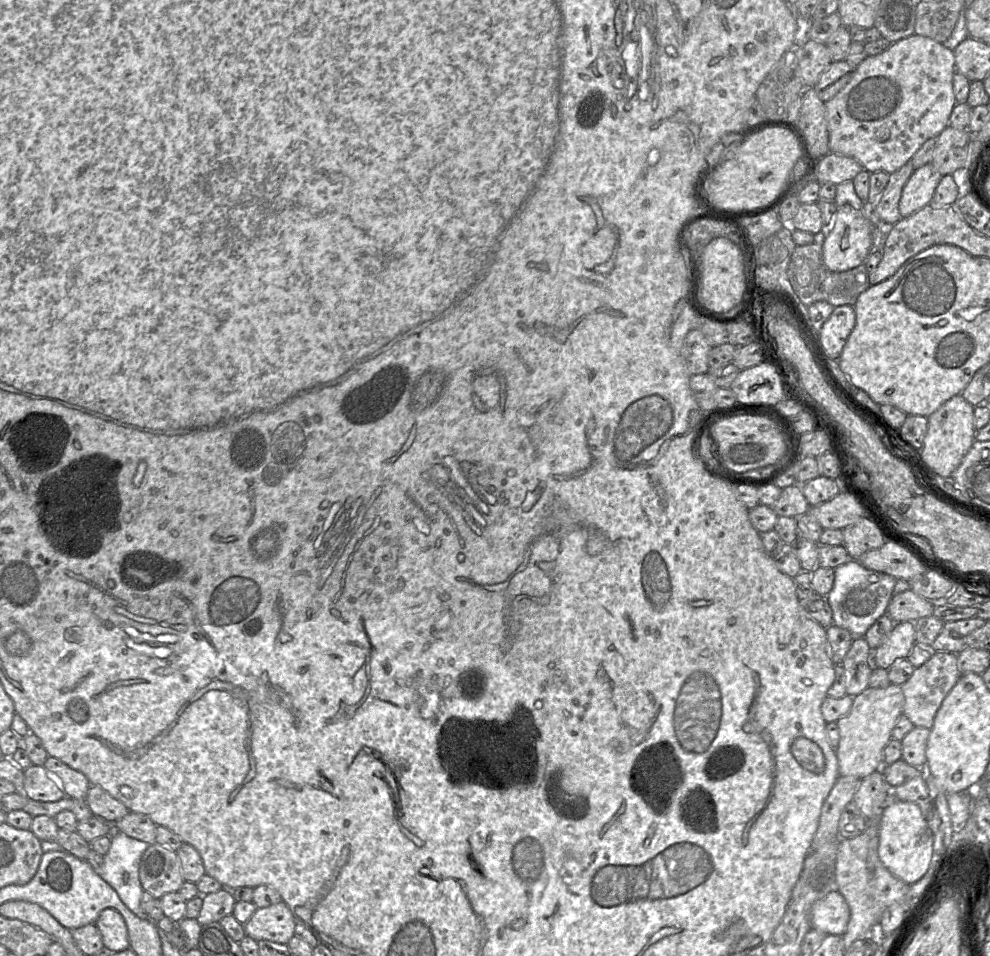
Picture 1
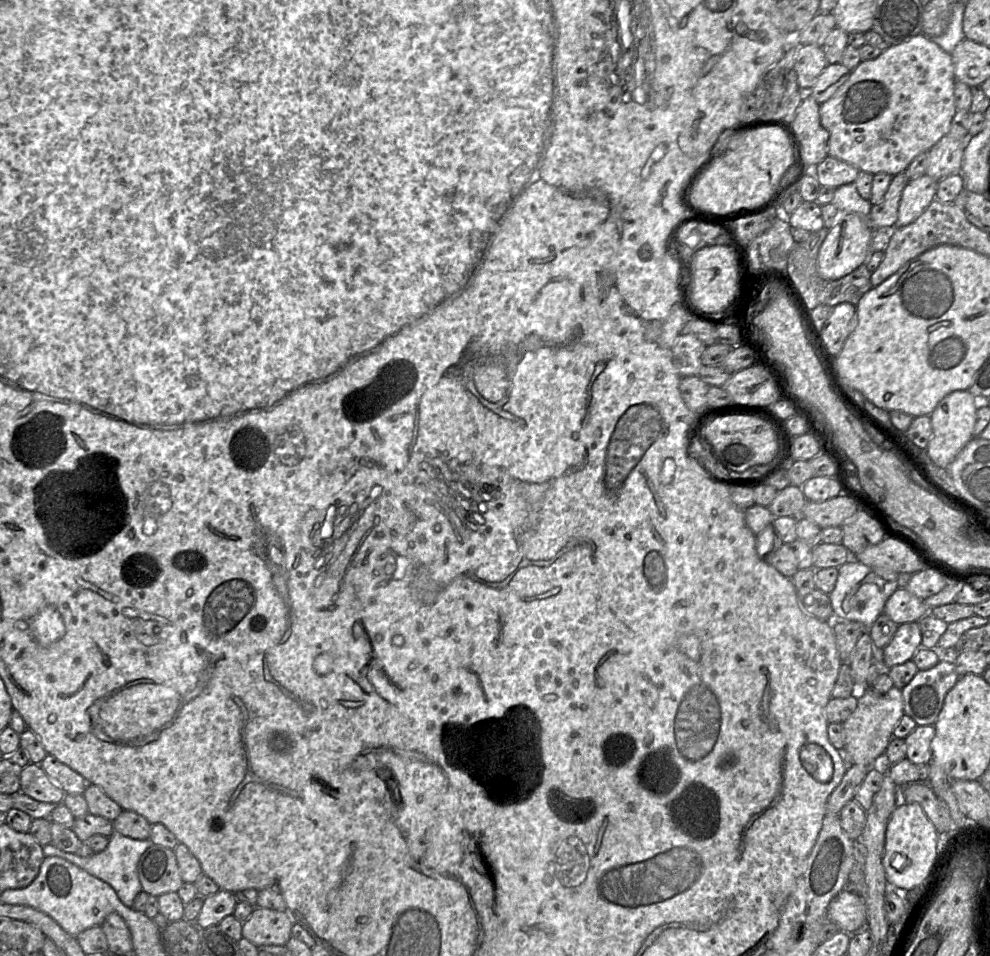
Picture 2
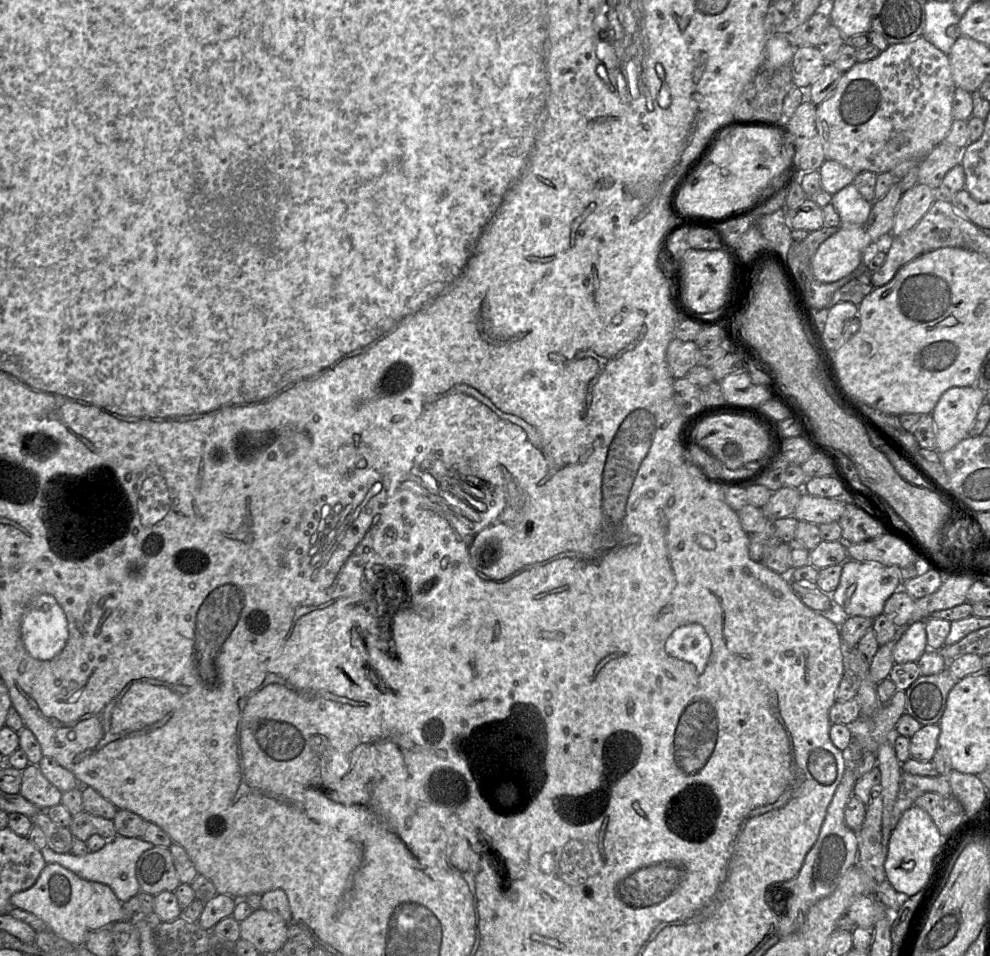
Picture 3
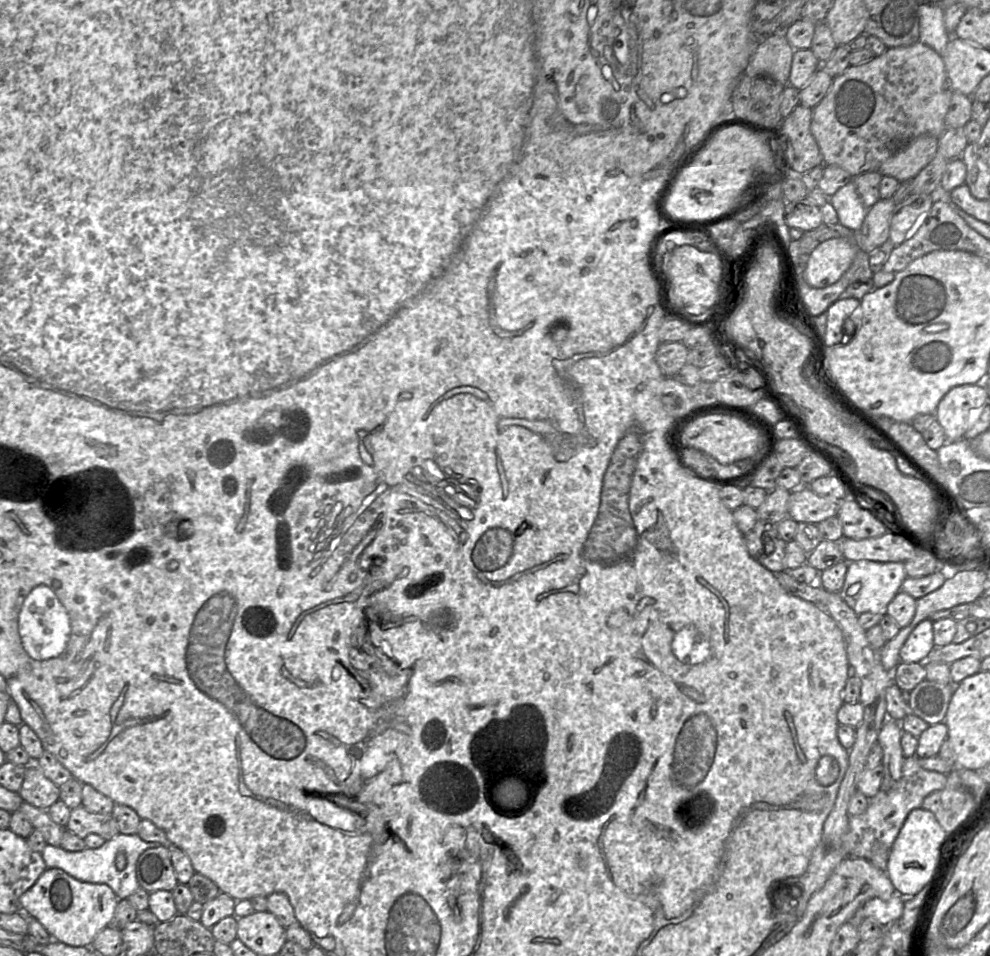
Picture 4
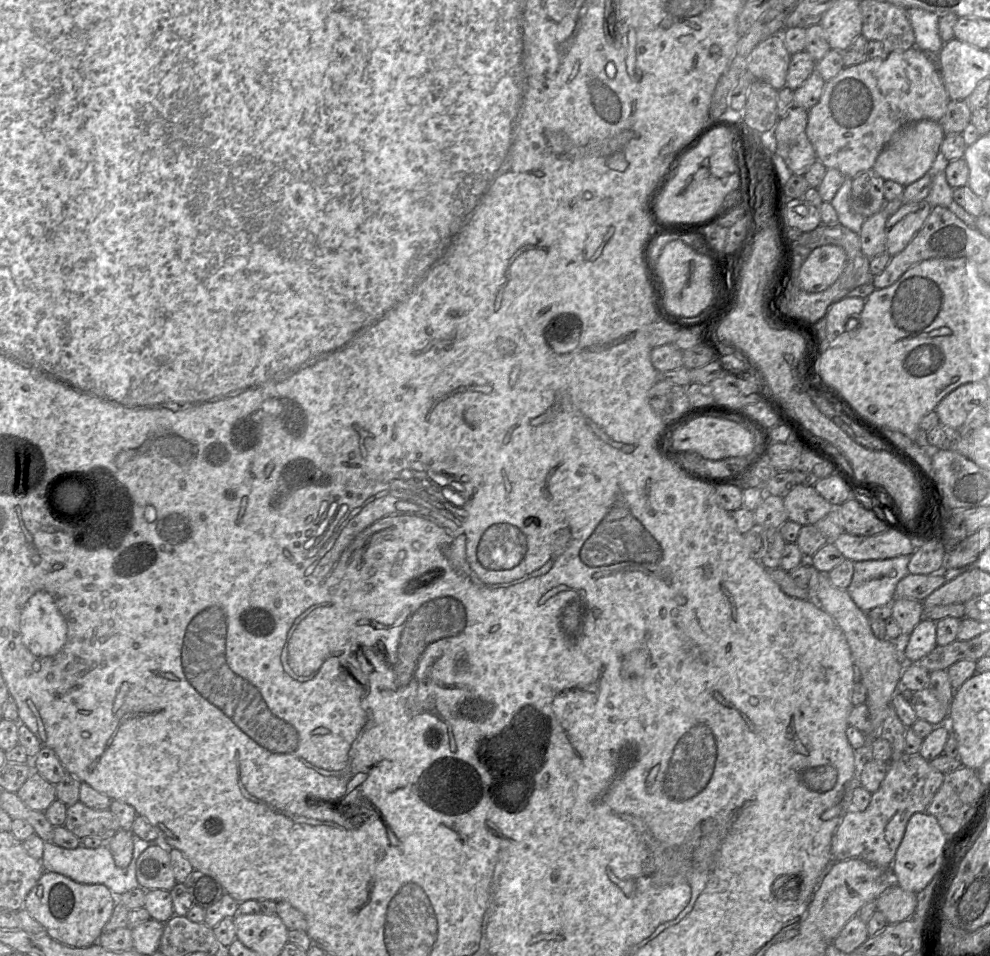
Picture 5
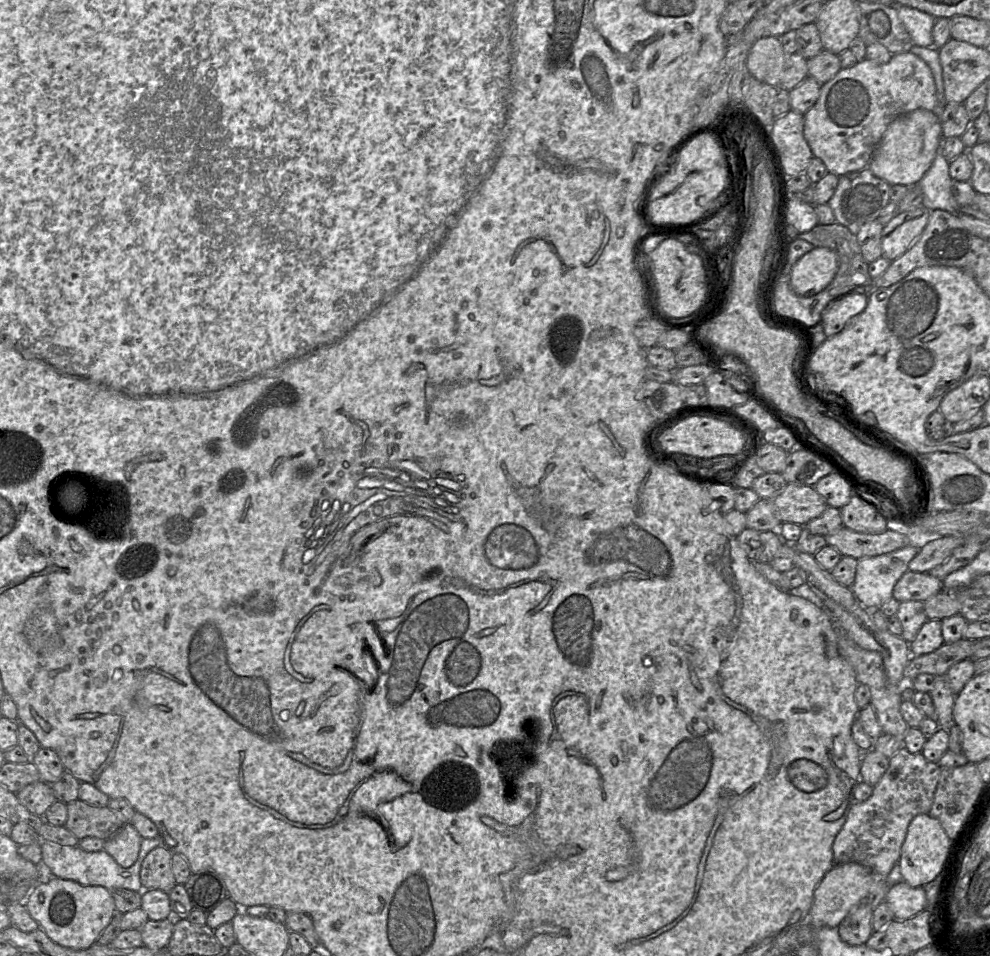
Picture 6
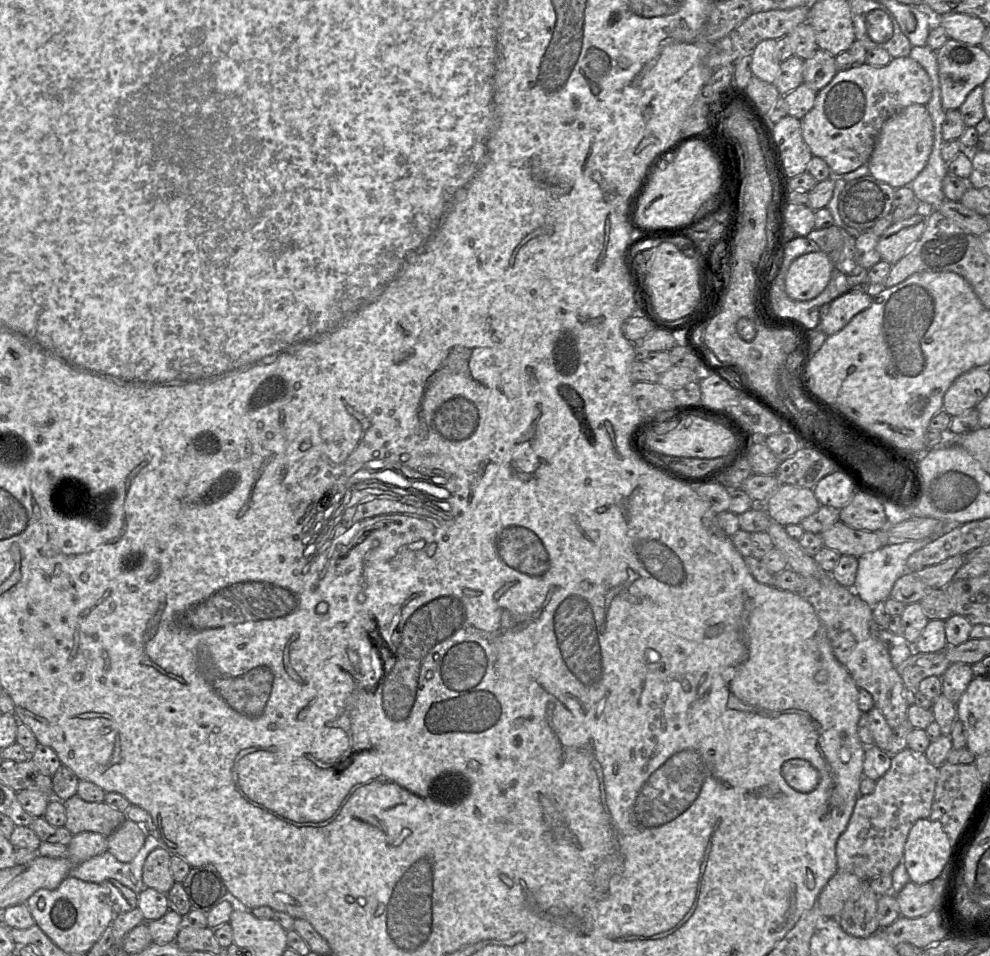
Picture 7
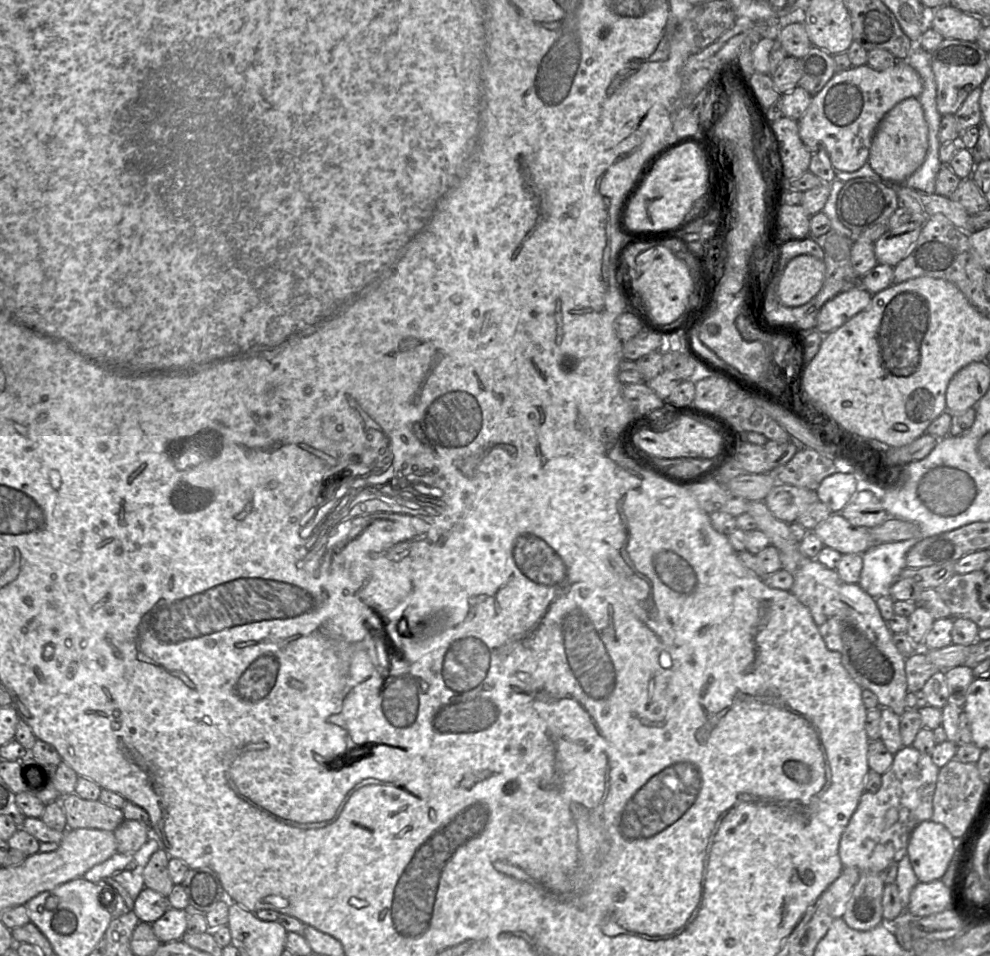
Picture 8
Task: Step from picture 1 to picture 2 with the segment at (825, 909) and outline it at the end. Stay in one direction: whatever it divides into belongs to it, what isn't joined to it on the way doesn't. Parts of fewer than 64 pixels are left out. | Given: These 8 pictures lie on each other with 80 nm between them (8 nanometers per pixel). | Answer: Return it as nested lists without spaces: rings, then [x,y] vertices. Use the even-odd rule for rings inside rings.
[[[844,888],[830,902],[827,919],[838,925],[840,931],[854,934],[867,926],[867,910],[863,898]]]

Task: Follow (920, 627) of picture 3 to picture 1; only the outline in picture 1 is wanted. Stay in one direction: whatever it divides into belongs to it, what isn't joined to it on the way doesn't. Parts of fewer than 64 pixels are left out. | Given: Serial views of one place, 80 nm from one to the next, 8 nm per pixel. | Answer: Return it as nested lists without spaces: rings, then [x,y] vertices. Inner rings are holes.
[[[913,621],[897,622],[886,640],[872,651],[872,664],[888,670],[899,658],[907,658],[916,643]]]

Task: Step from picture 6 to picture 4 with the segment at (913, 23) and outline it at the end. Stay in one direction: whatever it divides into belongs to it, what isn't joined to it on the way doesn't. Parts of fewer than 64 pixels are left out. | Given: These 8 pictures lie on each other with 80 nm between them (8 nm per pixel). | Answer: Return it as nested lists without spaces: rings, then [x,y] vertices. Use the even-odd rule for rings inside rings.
[[[920,4],[919,16],[919,41],[943,54],[947,43],[954,35],[950,35],[944,23],[944,10],[937,6]]]

